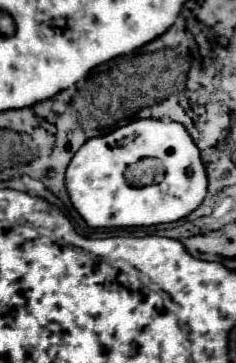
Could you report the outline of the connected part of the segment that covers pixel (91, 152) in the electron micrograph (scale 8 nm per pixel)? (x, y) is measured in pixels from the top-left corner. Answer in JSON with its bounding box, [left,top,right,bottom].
[65,119,207,227]

